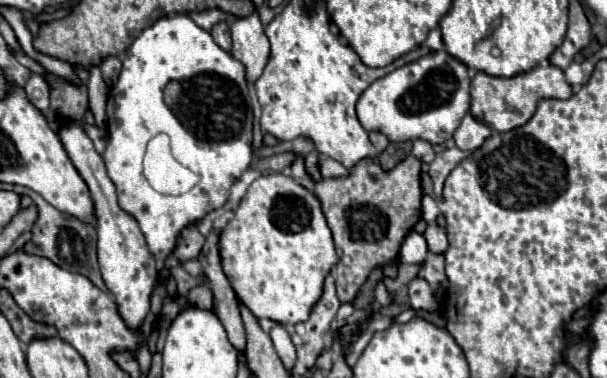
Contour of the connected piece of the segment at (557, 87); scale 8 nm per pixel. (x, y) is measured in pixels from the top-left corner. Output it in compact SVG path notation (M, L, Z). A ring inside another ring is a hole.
M538 65L528 73L518 73L514 77L492 77L478 71L472 79L472 105L470 113L476 121L488 125L494 131L510 131L524 125L536 111L540 99L568 99L572 97L572 87L566 83L562 69L556 65Z

